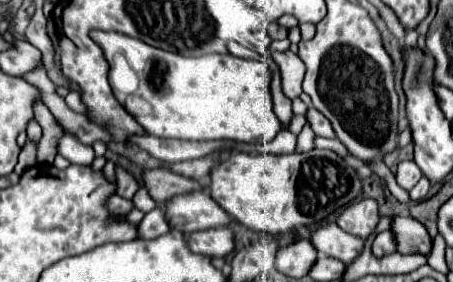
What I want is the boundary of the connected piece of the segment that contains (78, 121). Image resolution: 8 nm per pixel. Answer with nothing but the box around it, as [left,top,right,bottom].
[24,66,114,146]

